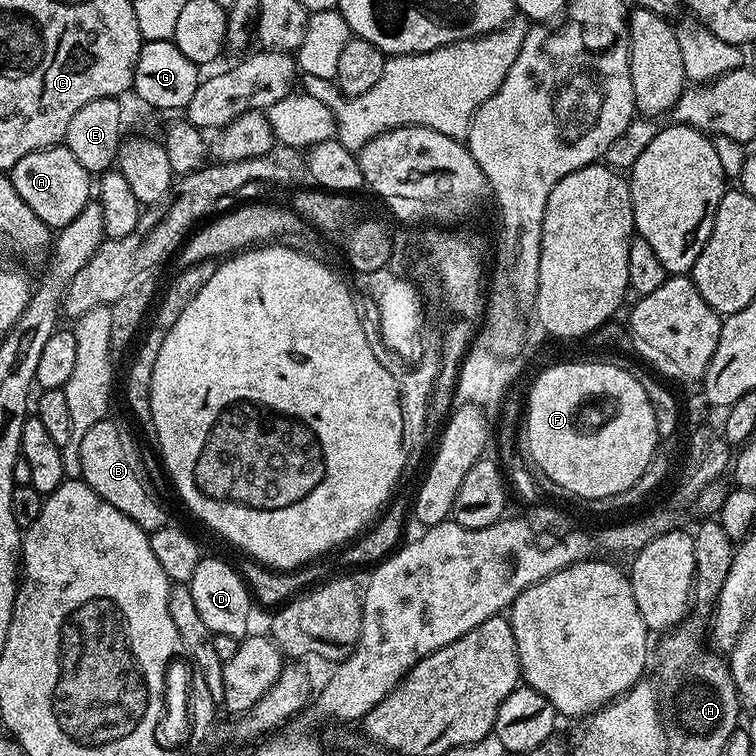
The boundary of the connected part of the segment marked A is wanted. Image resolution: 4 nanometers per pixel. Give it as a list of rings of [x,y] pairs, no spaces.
[[[63,146],[43,148],[37,152],[26,154],[26,158],[18,158],[18,162],[10,173],[14,182],[14,190],[18,190],[22,202],[42,218],[42,222],[53,230],[65,228],[90,202],[94,192],[94,184],[90,181],[90,173],[84,169],[78,158],[70,154]]]

